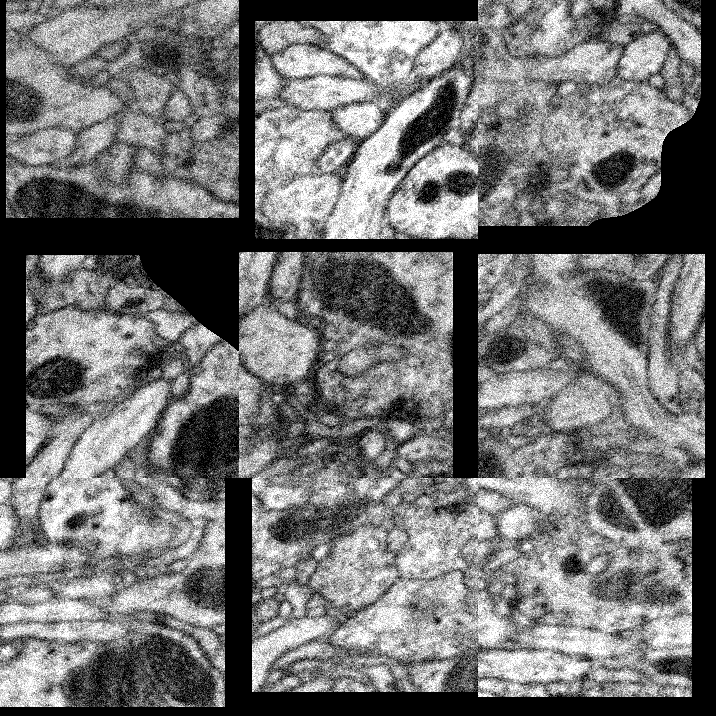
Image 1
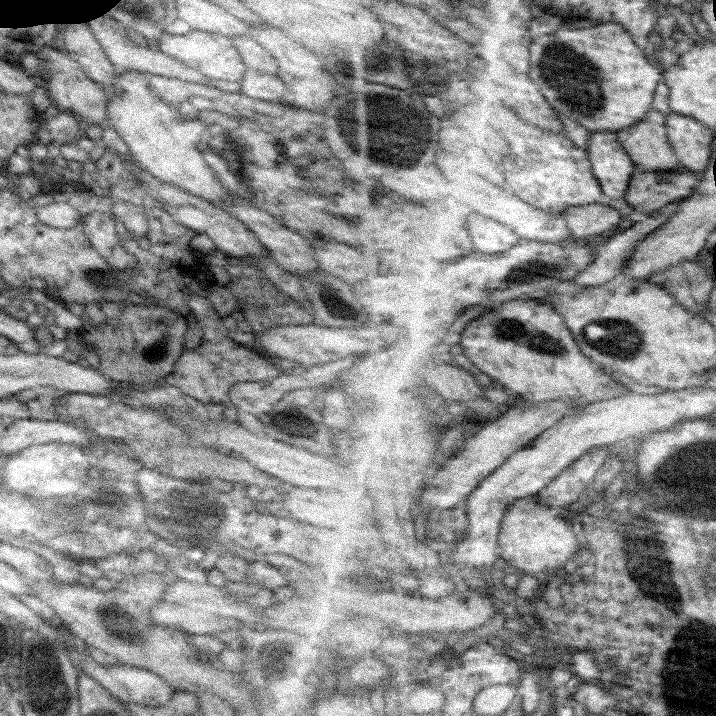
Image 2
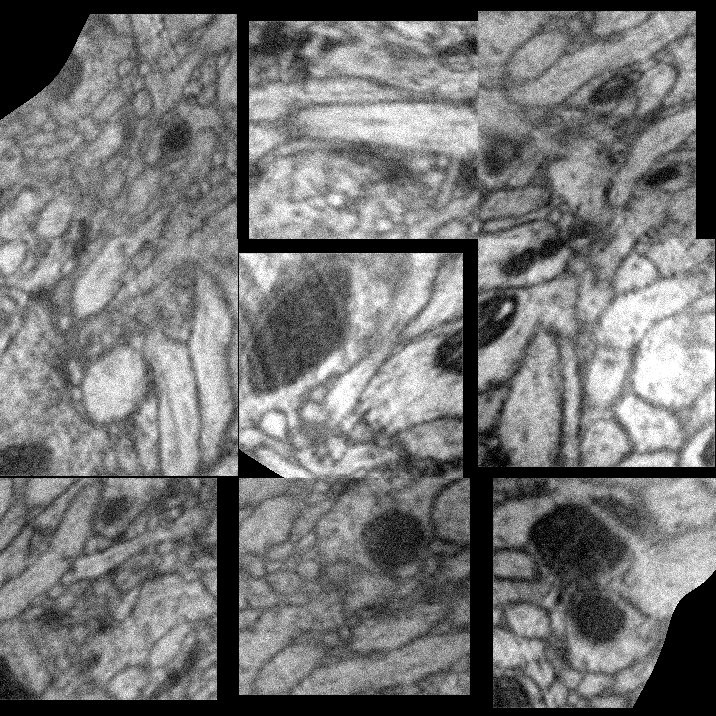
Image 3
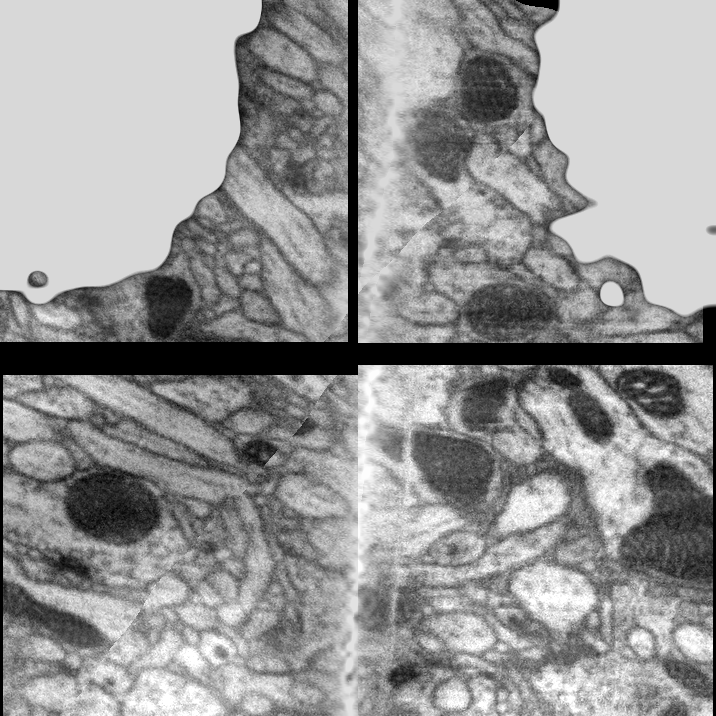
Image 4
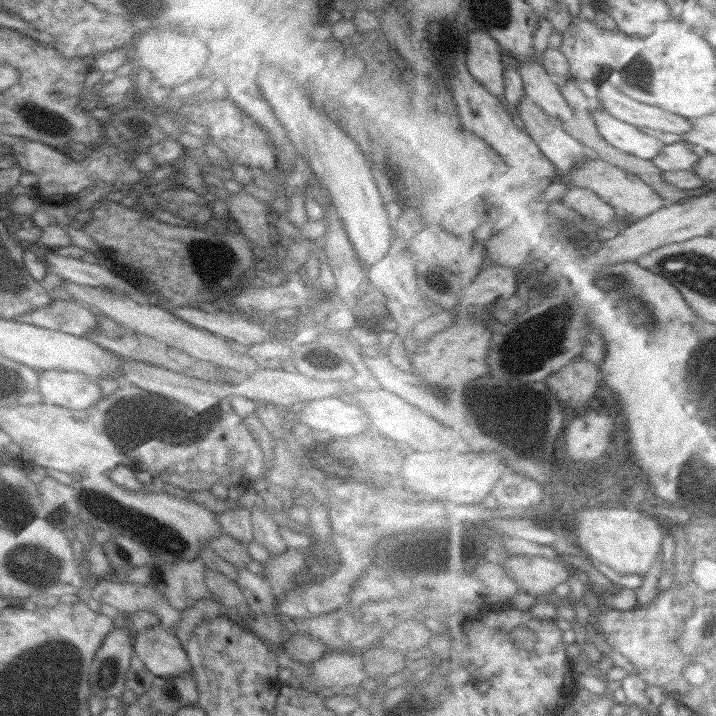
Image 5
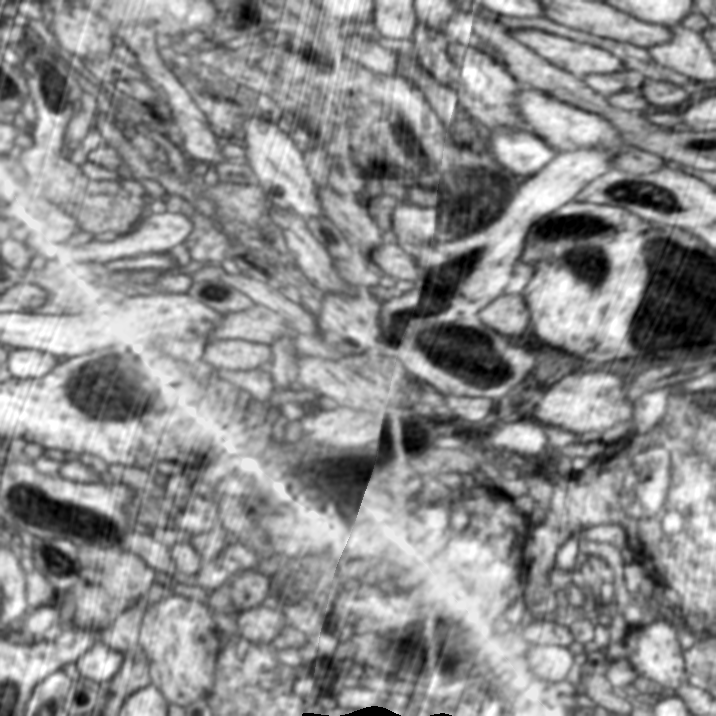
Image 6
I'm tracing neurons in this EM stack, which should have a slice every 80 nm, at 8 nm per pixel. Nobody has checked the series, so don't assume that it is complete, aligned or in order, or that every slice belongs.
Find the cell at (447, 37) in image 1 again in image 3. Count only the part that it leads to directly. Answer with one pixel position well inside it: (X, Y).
(609, 367)

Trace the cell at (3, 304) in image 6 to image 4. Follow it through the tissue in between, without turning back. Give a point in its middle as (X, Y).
(64, 404)

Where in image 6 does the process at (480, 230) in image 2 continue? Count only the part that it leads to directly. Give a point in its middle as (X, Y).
(524, 153)

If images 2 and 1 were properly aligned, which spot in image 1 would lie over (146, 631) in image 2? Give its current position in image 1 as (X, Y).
(23, 94)

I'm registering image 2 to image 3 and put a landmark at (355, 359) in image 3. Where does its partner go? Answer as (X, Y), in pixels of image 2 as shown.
(686, 418)

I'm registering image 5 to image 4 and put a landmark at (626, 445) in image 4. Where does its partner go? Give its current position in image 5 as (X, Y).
(671, 328)

